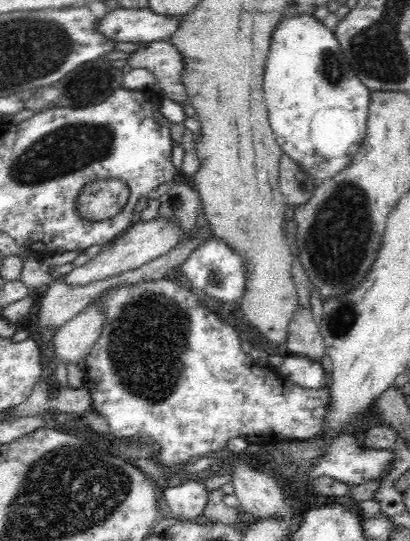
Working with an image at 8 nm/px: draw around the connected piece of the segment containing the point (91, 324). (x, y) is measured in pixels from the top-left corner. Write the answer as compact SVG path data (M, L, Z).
M88 304L73 319L64 323L53 337L57 359L69 365L85 358L99 339L103 321L103 306Z

